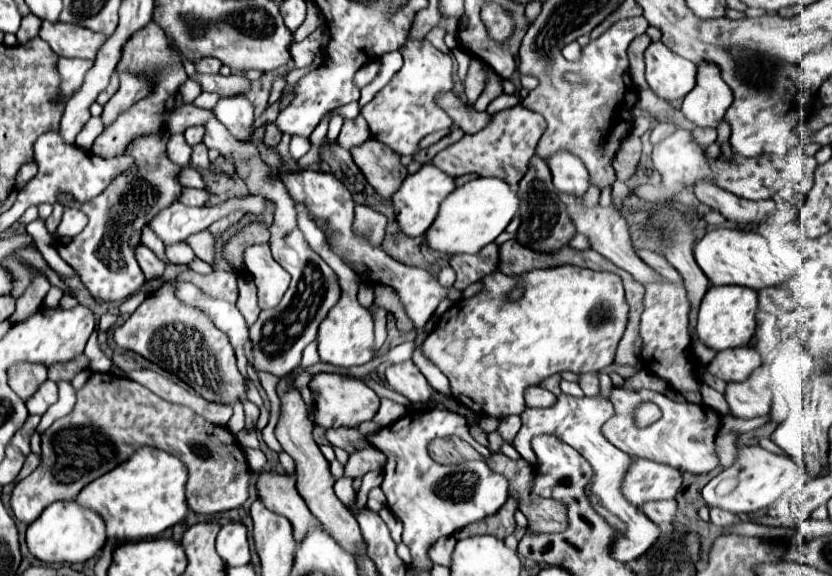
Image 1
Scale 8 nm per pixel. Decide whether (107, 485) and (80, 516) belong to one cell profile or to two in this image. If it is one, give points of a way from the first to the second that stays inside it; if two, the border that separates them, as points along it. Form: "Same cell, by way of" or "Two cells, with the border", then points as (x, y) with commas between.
Two cells, with the border (76, 499), (79, 505), (87, 506), (89, 509), (97, 511), (103, 517), (108, 537)

